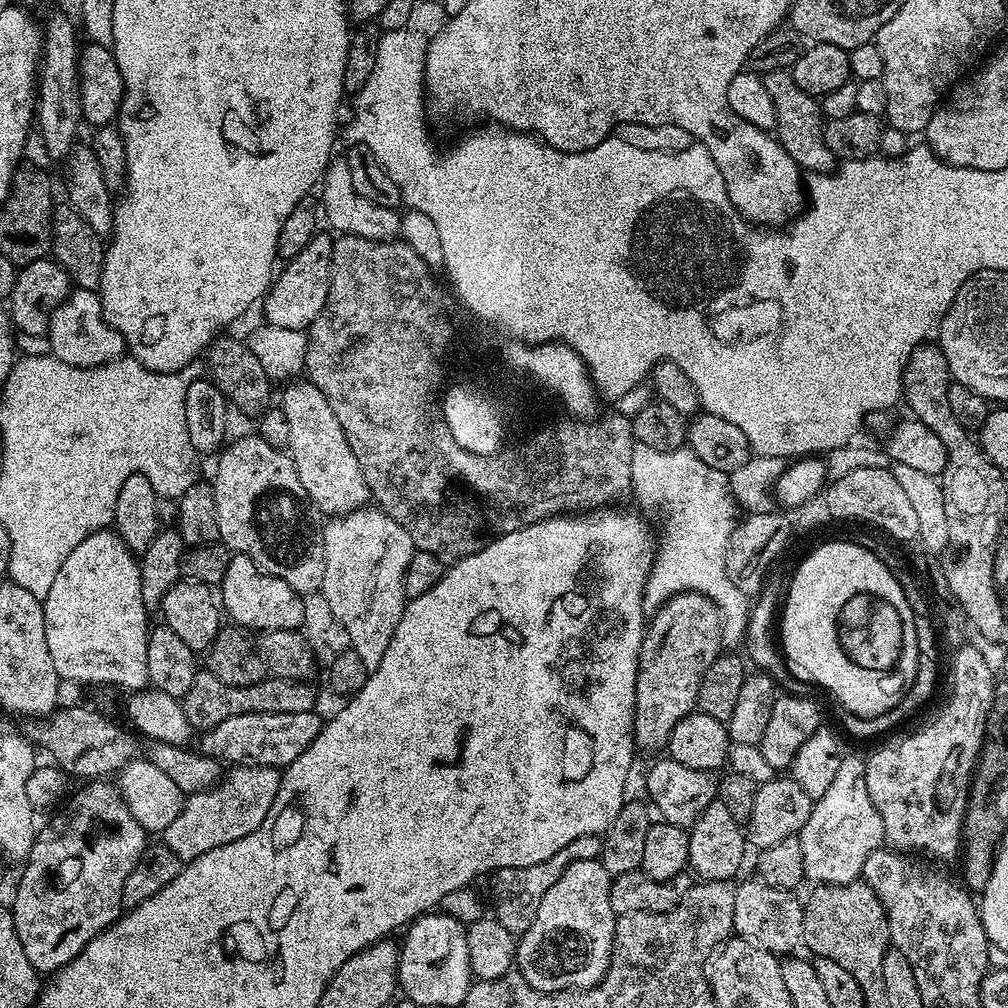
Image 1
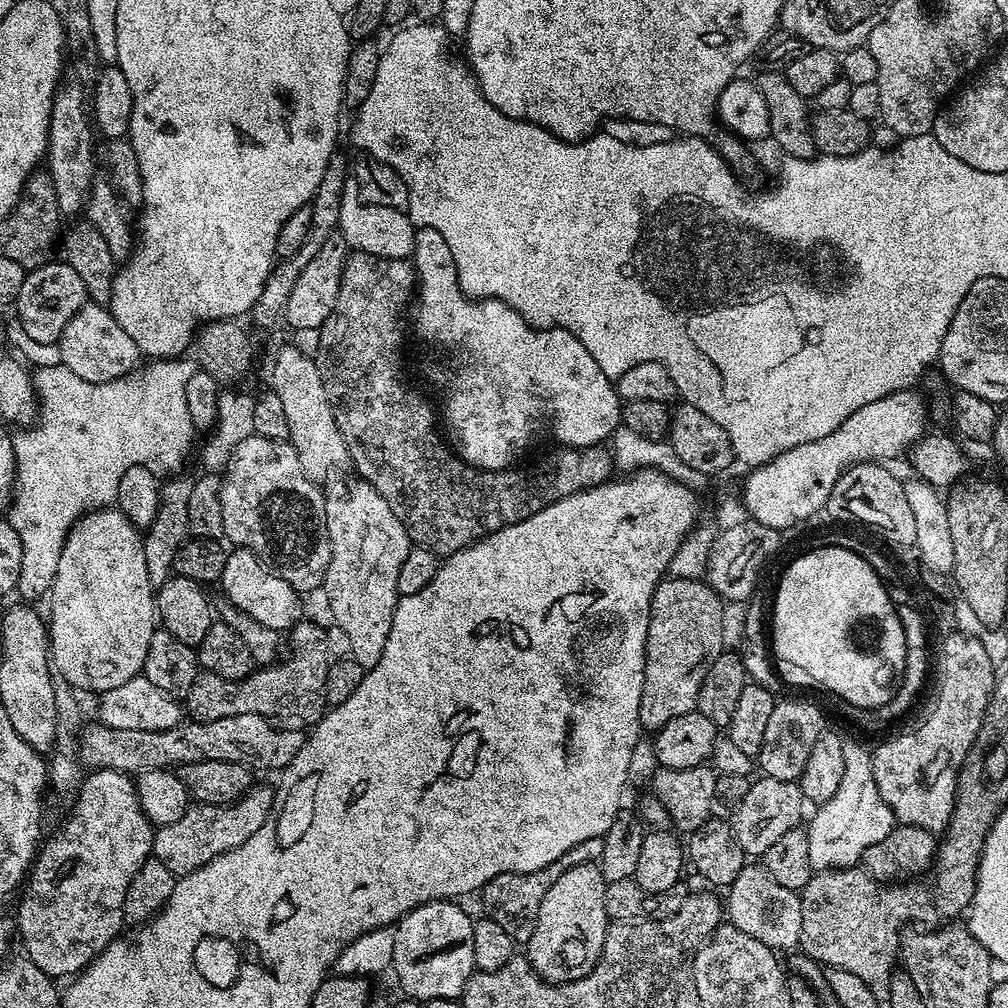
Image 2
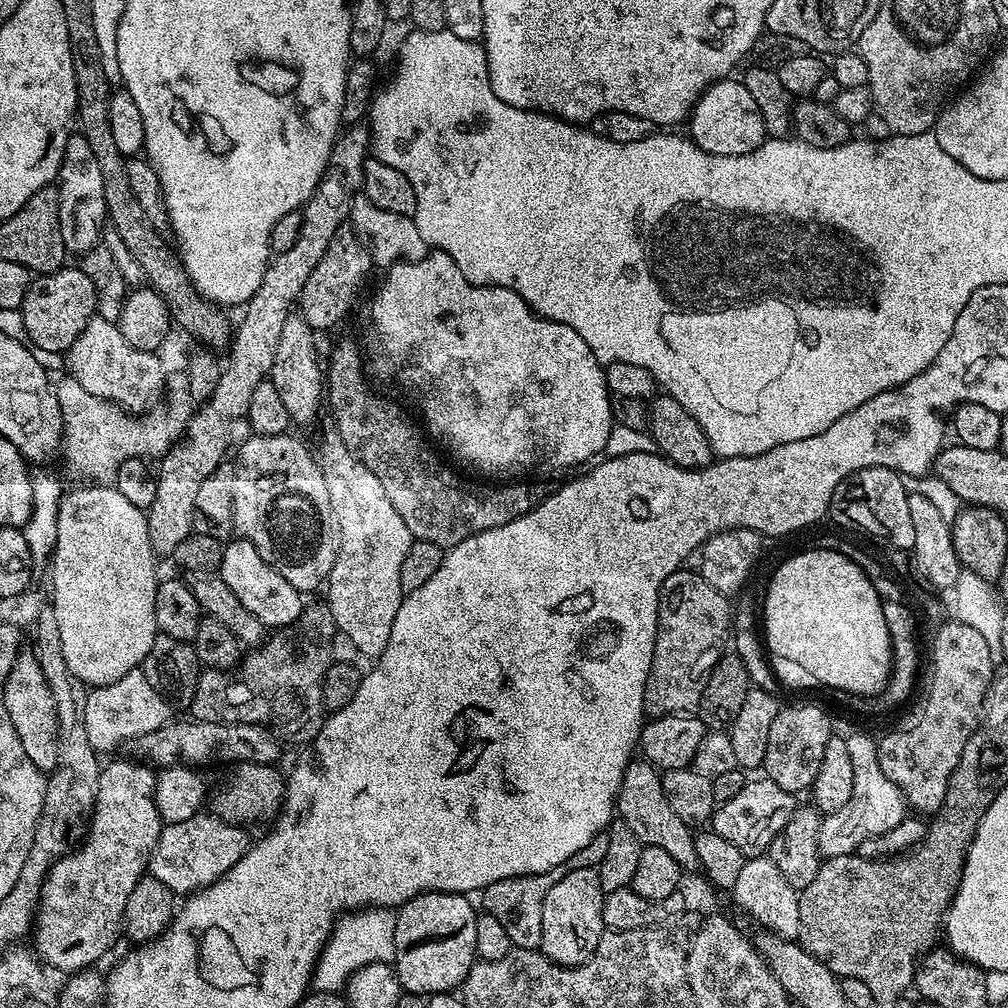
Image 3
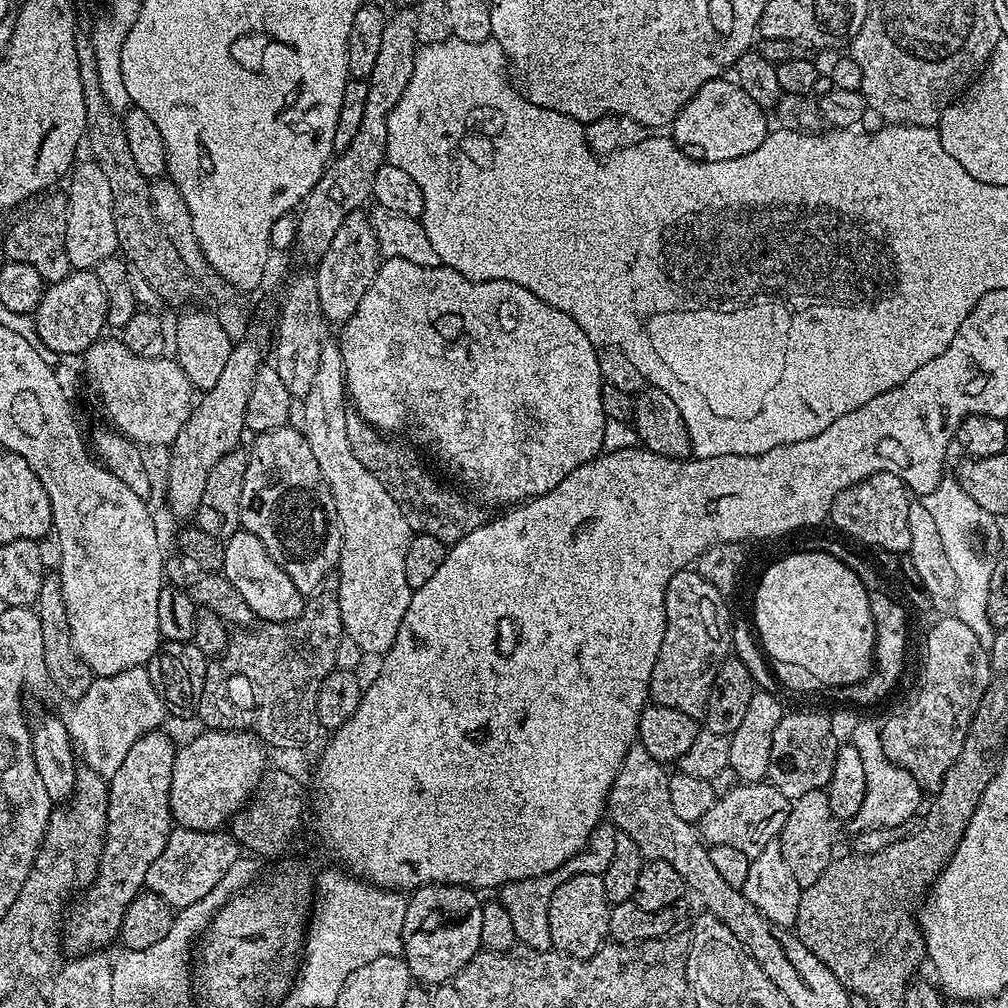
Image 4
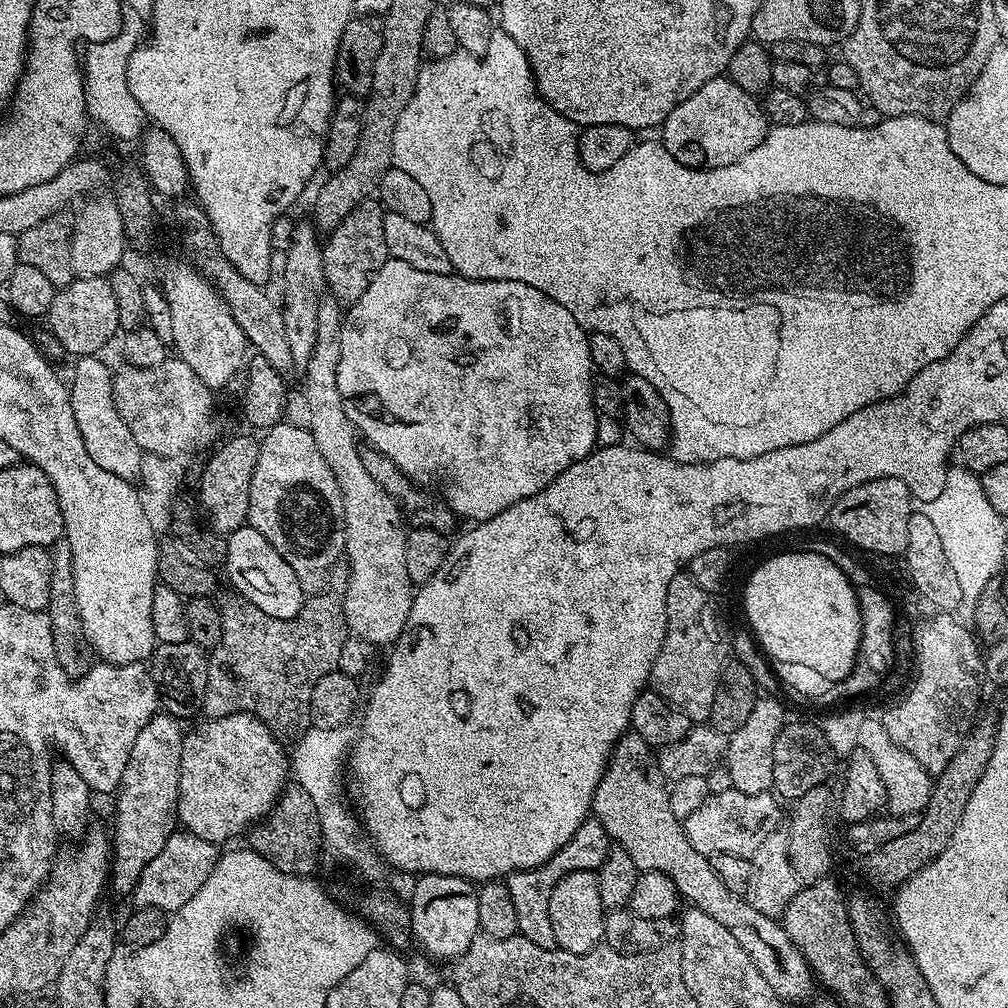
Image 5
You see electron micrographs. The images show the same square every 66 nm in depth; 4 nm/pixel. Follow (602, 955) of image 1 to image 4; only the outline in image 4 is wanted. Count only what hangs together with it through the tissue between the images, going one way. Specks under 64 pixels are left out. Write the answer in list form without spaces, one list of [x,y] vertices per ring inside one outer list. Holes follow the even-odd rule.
[[[583,872],[577,876],[571,876],[569,880],[558,886],[558,890],[554,890],[554,898],[550,898],[552,948],[579,960],[593,956],[608,936],[609,911],[610,905],[606,898],[603,875]]]

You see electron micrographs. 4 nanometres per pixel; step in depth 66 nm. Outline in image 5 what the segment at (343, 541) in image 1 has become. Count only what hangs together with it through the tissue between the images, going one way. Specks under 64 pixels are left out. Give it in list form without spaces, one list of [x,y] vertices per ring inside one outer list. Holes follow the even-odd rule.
[[[330,294],[321,295],[314,350],[302,366],[304,412],[308,415],[306,427],[312,433],[314,446],[318,446],[318,454],[326,458],[340,487],[344,511],[343,555],[346,560],[348,556],[348,585],[342,595],[344,621],[348,623],[349,633],[369,646],[391,646],[406,626],[414,595],[413,582],[406,574],[406,528],[399,524],[402,520],[400,505],[370,478],[366,466],[362,466],[358,436],[348,422],[344,399],[338,394],[341,323],[340,301]]]

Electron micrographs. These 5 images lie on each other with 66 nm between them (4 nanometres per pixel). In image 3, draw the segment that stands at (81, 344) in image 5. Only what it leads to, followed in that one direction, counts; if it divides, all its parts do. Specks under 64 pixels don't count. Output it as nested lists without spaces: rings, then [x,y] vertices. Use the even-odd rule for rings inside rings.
[[[65,266],[56,272],[37,275],[26,290],[26,298],[19,308],[32,348],[67,353],[74,338],[86,330],[86,322],[96,315],[94,282],[78,266]]]

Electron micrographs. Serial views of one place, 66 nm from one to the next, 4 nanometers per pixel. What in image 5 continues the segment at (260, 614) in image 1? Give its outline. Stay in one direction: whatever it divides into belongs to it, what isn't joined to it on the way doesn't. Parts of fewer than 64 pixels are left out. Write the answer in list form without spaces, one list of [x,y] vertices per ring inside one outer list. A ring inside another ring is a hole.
[[[251,526],[234,530],[226,538],[226,543],[228,549],[222,568],[228,571],[228,580],[239,595],[258,606],[262,614],[270,614],[270,618],[294,618],[298,610],[302,610],[306,593],[298,582],[298,574],[294,574],[290,562],[286,562],[286,558],[258,534],[258,530]]]

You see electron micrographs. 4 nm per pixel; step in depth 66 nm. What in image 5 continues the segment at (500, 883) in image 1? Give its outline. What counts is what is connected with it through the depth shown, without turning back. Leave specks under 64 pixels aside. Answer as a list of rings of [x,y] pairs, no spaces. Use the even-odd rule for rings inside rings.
[[[589,818],[578,826],[574,832],[574,838],[558,850],[558,854],[550,857],[545,864],[537,868],[527,868],[521,872],[513,872],[507,877],[506,883],[510,890],[510,896],[514,898],[514,911],[518,914],[518,933],[525,936],[534,946],[542,946],[542,950],[554,950],[557,948],[554,938],[554,925],[550,922],[550,894],[554,886],[571,872],[591,872],[599,869],[600,863],[608,857],[610,841],[602,822]]]

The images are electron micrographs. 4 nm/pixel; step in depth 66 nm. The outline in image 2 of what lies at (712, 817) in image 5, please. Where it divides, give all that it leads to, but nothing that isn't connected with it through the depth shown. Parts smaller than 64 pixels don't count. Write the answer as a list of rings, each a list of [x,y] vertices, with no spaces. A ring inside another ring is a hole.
[[[761,775],[759,779],[749,783],[746,798],[734,805],[730,815],[734,838],[738,838],[738,846],[742,846],[748,858],[763,857],[764,852],[770,850],[770,846],[774,846],[782,834],[786,834],[786,830],[797,827],[805,819],[806,801],[799,783],[778,781],[766,775]]]

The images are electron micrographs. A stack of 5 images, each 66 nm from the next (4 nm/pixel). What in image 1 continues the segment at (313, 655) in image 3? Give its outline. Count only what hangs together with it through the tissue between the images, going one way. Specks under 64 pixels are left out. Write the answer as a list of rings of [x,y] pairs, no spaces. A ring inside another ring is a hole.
[[[197,671],[194,682],[190,682],[190,690],[182,697],[184,713],[193,729],[203,730],[218,726],[218,722],[226,722],[226,718],[234,718],[234,714],[254,714],[269,712],[270,714],[302,714],[311,712],[317,707],[316,692],[311,683],[302,680],[277,680],[265,678],[254,686],[226,686],[212,672]]]

